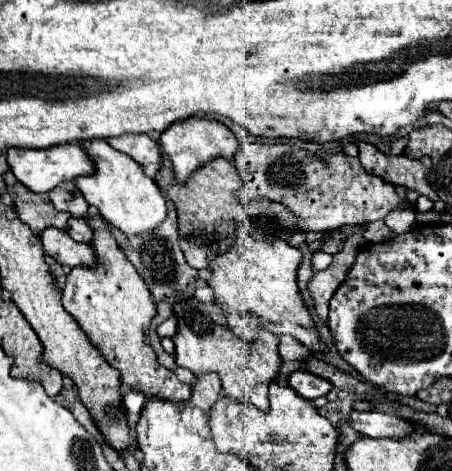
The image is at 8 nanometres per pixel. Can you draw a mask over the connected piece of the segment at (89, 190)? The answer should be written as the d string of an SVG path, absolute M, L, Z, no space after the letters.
M106 139L82 141L80 145L92 159L94 173L78 177L78 179L74 179L74 183L82 191L84 199L90 205L94 205L110 225L118 227L120 231L124 231L124 235L130 237L130 235L140 235L140 233L152 231L154 227L158 227L164 221L166 199L164 199L162 191L158 189L158 185L148 175L144 175L142 167L138 163L134 163L132 157L128 157L120 151L114 151Z

